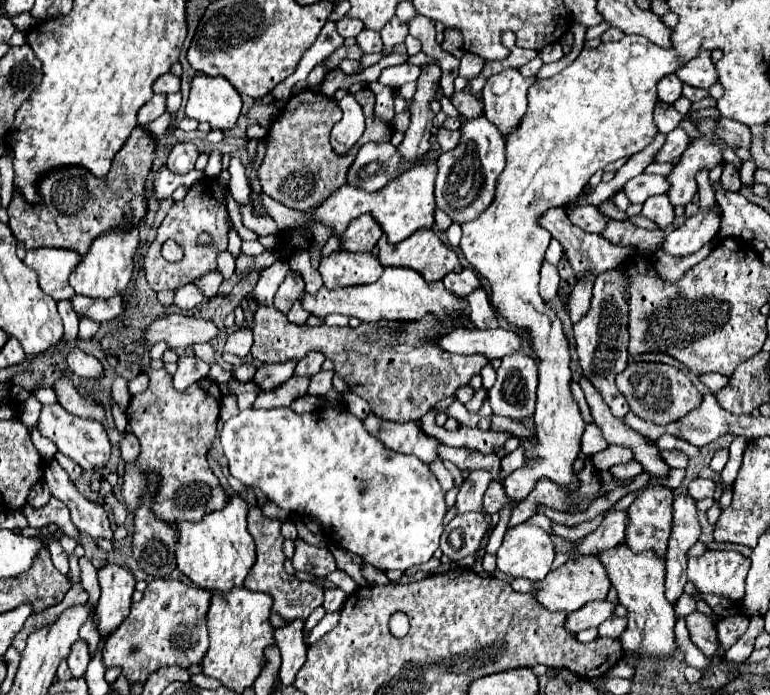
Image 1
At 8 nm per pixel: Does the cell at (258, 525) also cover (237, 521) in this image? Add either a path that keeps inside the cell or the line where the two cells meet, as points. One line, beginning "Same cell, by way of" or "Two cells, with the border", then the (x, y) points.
Two cells, with the border (243, 586), (245, 577), (247, 577), (256, 561), (256, 545), (253, 536), (248, 530), (247, 517), (250, 508)

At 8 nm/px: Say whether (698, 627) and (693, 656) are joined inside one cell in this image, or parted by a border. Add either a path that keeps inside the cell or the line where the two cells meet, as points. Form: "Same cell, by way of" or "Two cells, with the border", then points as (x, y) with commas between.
Two cells, with the border (685, 617), (686, 628), (689, 629), (693, 643), (696, 643), (697, 647), (705, 654), (705, 657), (711, 660)

